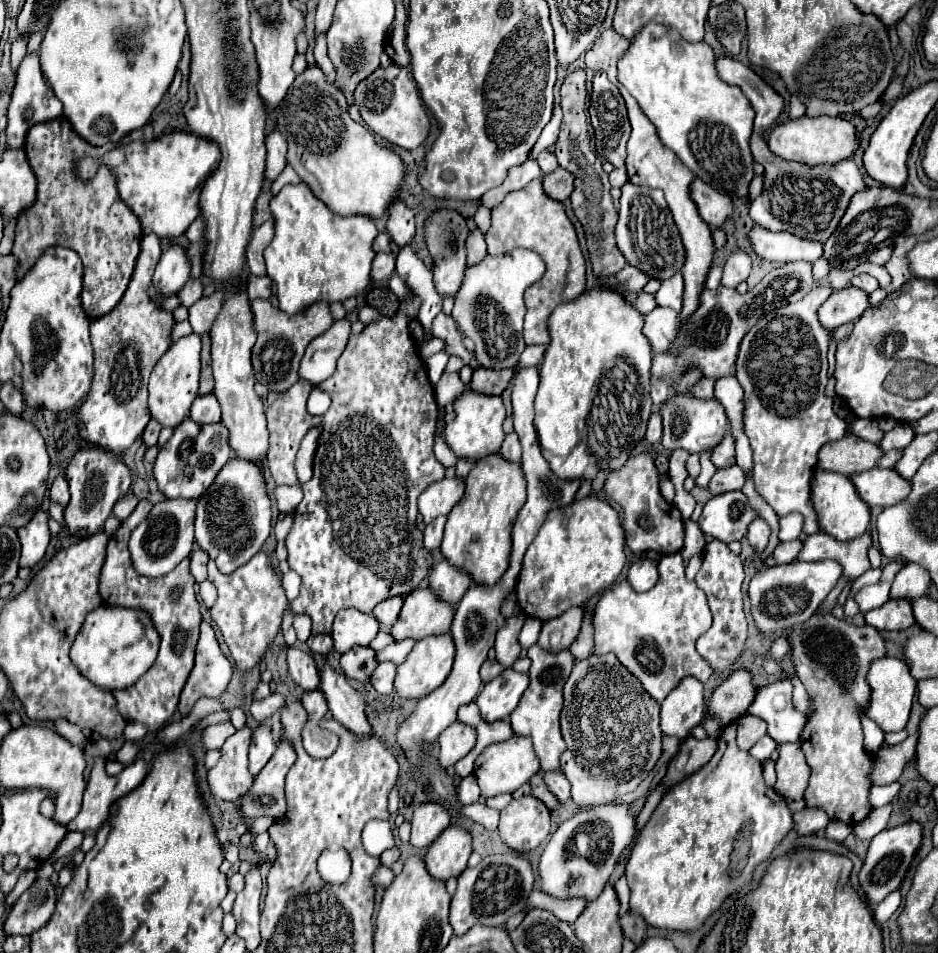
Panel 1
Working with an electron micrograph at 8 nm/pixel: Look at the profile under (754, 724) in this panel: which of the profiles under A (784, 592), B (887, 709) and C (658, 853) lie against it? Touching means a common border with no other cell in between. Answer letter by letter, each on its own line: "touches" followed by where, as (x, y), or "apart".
A: apart
B: apart
C: touches (736, 739)

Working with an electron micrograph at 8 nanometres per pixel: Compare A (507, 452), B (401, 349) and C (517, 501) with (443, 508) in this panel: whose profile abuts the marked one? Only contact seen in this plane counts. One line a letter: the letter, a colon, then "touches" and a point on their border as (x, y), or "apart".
A: apart
B: touches (424, 490)
C: touches (460, 499)

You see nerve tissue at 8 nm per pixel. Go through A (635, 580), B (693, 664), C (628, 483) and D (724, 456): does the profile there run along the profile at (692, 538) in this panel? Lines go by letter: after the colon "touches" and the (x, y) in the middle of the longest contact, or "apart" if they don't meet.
A: apart
B: touches (682, 557)
C: touches (683, 536)
D: apart

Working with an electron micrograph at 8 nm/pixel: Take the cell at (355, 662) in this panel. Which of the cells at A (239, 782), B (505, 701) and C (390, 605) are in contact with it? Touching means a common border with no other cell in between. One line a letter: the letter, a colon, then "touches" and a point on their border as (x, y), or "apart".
A: apart
B: apart
C: apart

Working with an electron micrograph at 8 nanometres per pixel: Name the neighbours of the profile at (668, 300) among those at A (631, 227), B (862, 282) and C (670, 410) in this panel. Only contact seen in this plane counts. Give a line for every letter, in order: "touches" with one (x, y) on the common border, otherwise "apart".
A: touches (671, 276)
B: apart
C: apart

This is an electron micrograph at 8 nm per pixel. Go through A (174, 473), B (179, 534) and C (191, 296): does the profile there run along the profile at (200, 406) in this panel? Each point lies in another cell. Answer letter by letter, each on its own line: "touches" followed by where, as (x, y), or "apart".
A: touches (201, 422)
B: apart
C: apart

